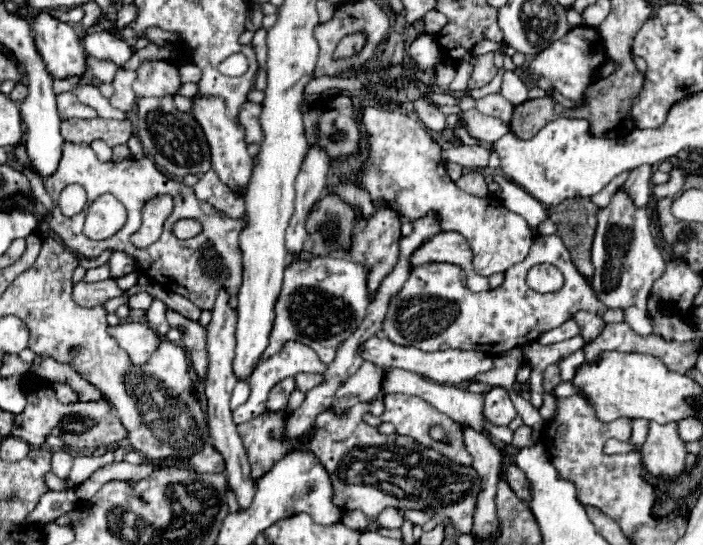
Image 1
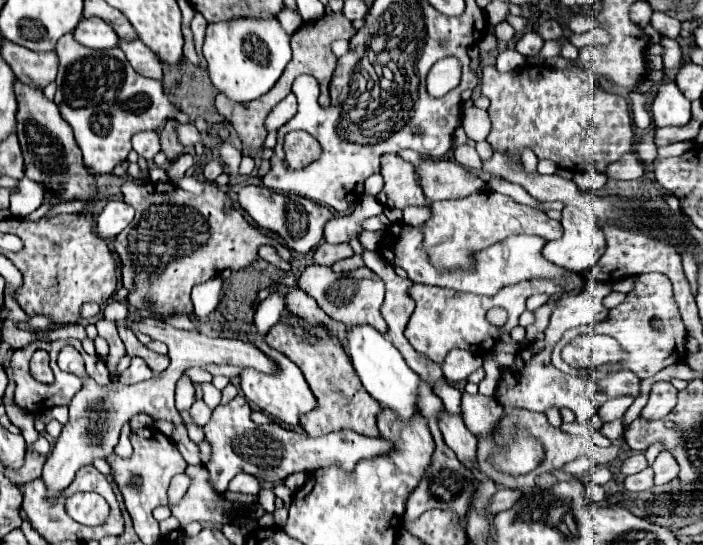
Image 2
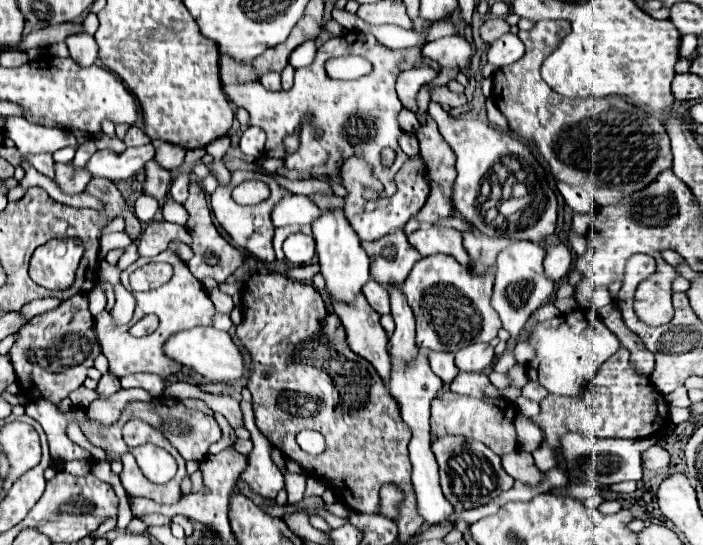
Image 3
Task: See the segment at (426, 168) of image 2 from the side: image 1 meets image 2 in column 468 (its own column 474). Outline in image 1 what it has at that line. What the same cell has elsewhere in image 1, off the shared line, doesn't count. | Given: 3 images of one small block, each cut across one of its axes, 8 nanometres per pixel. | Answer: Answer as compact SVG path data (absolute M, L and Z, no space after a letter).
M480 172L464 174L464 178L456 180L456 186L460 186L460 190L464 190L468 194L474 194L478 198L488 196L488 184L484 180L484 174L480 174Z

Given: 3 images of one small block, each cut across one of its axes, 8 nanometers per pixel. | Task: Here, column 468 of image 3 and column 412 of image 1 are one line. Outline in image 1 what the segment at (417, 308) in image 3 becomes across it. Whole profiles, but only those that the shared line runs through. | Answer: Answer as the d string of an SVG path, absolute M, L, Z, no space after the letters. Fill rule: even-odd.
M552 234L552 236L538 236L536 242L532 244L528 258L524 262L508 268L504 272L504 284L494 290L488 290L488 294L472 294L466 286L466 274L464 274L464 270L460 270L460 266L442 266L442 264L428 264L428 266L418 266L418 268L414 266L412 274L408 276L408 282L404 284L400 294L396 294L396 298L392 298L382 330L384 330L386 338L392 338L392 342L400 342L400 346L416 346L420 350L438 350L442 344L448 344L450 348L456 348L456 350L478 350L484 354L500 354L500 352L512 350L514 346L534 342L542 332L562 326L578 310L588 310L588 312L602 316L608 308L596 298L592 286L576 270L564 242L556 234ZM544 262L554 264L564 274L564 288L560 292L536 294L532 288L528 288L526 272L534 264L544 264Z

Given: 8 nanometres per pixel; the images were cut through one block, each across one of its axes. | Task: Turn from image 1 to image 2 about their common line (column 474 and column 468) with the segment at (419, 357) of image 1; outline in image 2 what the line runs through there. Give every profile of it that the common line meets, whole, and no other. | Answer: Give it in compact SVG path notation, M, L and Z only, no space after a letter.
M452 350L444 358L442 372L448 382L462 382L482 366L482 358L468 350Z

